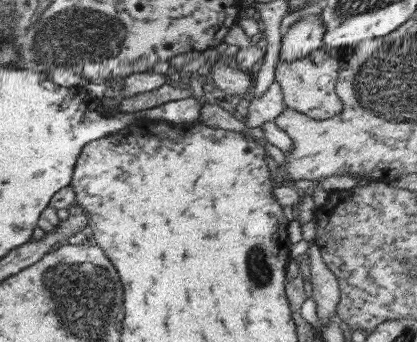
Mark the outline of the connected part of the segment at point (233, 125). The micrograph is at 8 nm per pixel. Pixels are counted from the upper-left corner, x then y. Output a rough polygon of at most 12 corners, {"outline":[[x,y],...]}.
{"outline":[[205,102],[196,122],[209,128],[248,132],[266,142],[260,127],[247,128],[228,111]]}

